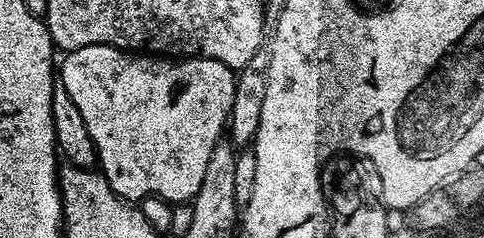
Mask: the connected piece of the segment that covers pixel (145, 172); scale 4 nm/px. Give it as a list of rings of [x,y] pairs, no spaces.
[[[84,45],[75,51],[65,52],[60,63],[60,81],[64,89],[68,89],[68,97],[80,109],[80,117],[84,117],[84,125],[88,125],[88,133],[98,150],[97,166],[102,175],[112,185],[112,189],[121,199],[127,201],[141,201],[149,195],[164,200],[171,205],[175,203],[189,203],[200,189],[204,181],[204,172],[208,170],[208,161],[212,158],[212,149],[223,138],[228,127],[230,110],[233,107],[233,93],[235,85],[235,72],[228,65],[224,65],[215,59],[199,59],[197,57],[182,57],[177,61],[171,61],[166,57],[151,57],[149,54],[131,53],[123,51],[121,47],[109,47],[108,45]]]

